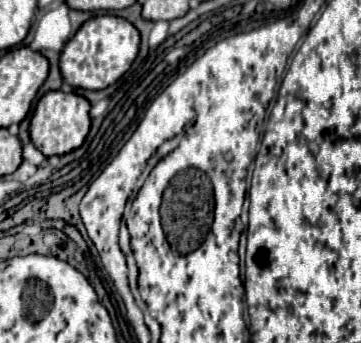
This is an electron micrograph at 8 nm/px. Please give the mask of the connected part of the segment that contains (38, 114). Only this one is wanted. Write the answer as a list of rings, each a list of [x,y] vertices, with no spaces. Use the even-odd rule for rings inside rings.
[[[47,92],[39,102],[37,108],[33,112],[31,118],[31,142],[45,154],[45,156],[53,156],[53,154],[67,154],[75,148],[79,148],[85,140],[85,136],[91,130],[91,118],[89,118],[89,110],[91,104],[87,98],[75,94],[75,92]]]

